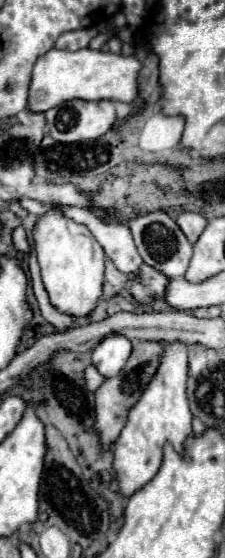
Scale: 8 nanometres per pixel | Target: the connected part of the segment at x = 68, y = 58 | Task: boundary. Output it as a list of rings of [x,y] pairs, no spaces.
[[[90,47],[78,49],[78,51],[62,51],[62,49],[50,49],[48,53],[40,55],[34,63],[30,87],[28,87],[28,111],[32,113],[46,113],[48,109],[72,101],[122,101],[132,103],[138,97],[136,89],[136,77],[142,63],[130,55],[114,55],[114,53],[102,53],[94,51]]]

